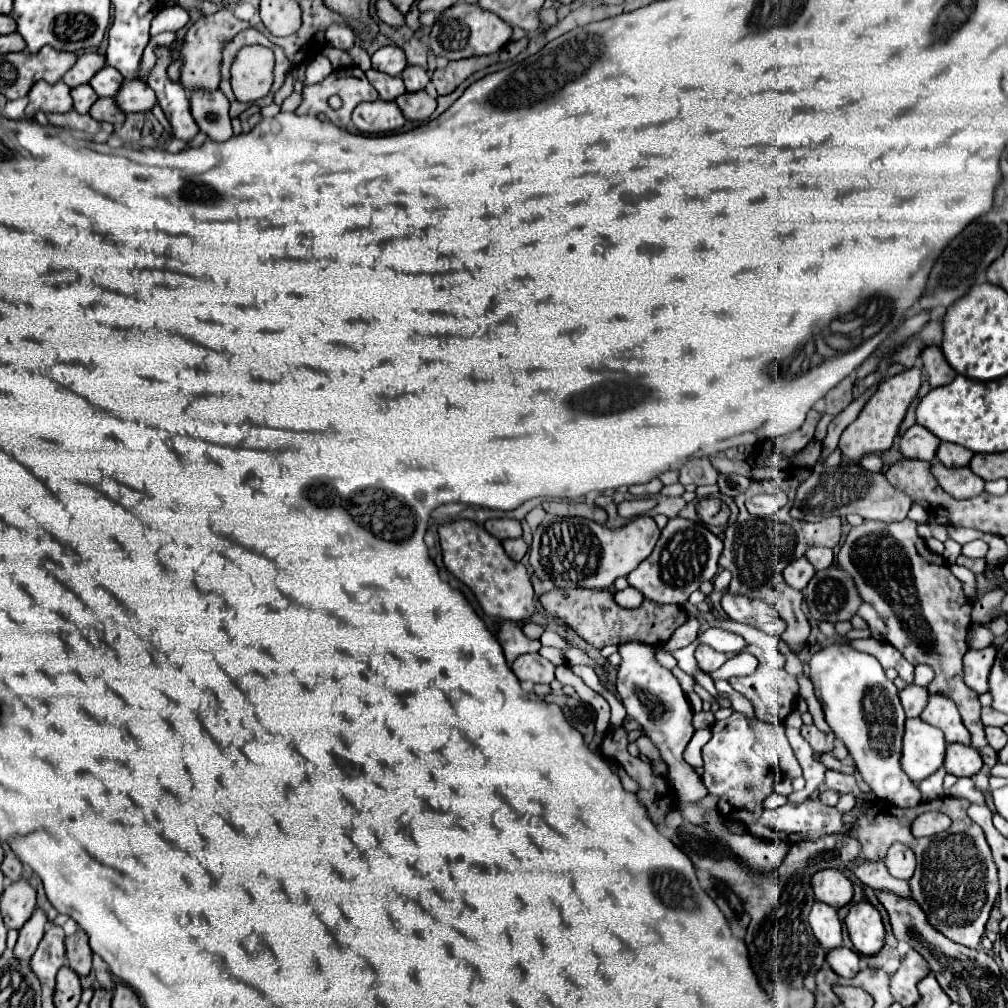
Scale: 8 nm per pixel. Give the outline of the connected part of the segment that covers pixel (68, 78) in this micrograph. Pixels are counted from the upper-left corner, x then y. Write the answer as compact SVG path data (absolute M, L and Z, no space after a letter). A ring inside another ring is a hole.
M82 54L78 58L78 62L74 64L72 70L66 72L66 76L62 78L66 84L70 84L72 88L88 84L92 80L92 76L96 72L100 72L106 66L106 58L102 54Z

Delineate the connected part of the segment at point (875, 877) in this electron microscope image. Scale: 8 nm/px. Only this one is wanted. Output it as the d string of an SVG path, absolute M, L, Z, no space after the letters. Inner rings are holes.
M854 862L852 872L856 874L856 878L860 878L860 882L874 888L876 892L892 892L892 894L902 896L902 898L910 896L908 882L902 882L902 880L896 880L896 878L888 876L888 870L884 868L884 862L868 862L868 864Z

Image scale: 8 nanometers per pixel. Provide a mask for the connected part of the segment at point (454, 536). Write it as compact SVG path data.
M470 520L442 524L438 528L438 536L446 568L476 594L480 606L488 616L510 622L524 622L534 616L536 608L530 576L520 562L516 564L512 558L508 558L500 540Z

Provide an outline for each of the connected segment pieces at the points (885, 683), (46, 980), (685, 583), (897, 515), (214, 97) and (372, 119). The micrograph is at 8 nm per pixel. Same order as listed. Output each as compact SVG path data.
M830 644L816 652L810 660L810 680L814 694L824 708L830 730L844 742L856 768L870 790L900 808L918 806L920 790L900 766L904 710L896 686L886 678L880 662L866 652L858 652L848 644Z
M56 924L46 926L46 934L40 940L34 956L30 958L30 968L38 976L42 986L54 990L56 974L66 964L66 948L64 948L64 932Z
M670 518L654 552L626 578L632 588L640 590L644 598L658 604L684 604L688 596L700 588L700 582L712 580L718 572L718 558L722 554L722 540L714 536L702 522Z
M818 462L812 468L808 480L798 486L790 514L806 522L820 522L822 518L828 516L848 516L848 514L860 514L862 518L894 522L894 520L904 520L910 506L912 506L912 498L892 488L886 476L880 472L878 474L868 472L860 464L840 464L832 468Z
M220 88L208 92L208 90L190 90L190 108L192 116L198 124L198 128L208 134L214 142L224 142L232 136L232 124L230 124L230 102L222 94Z
M374 100L374 102L360 102L352 112L352 122L364 134L380 134L402 128L406 118L402 116L396 102Z

